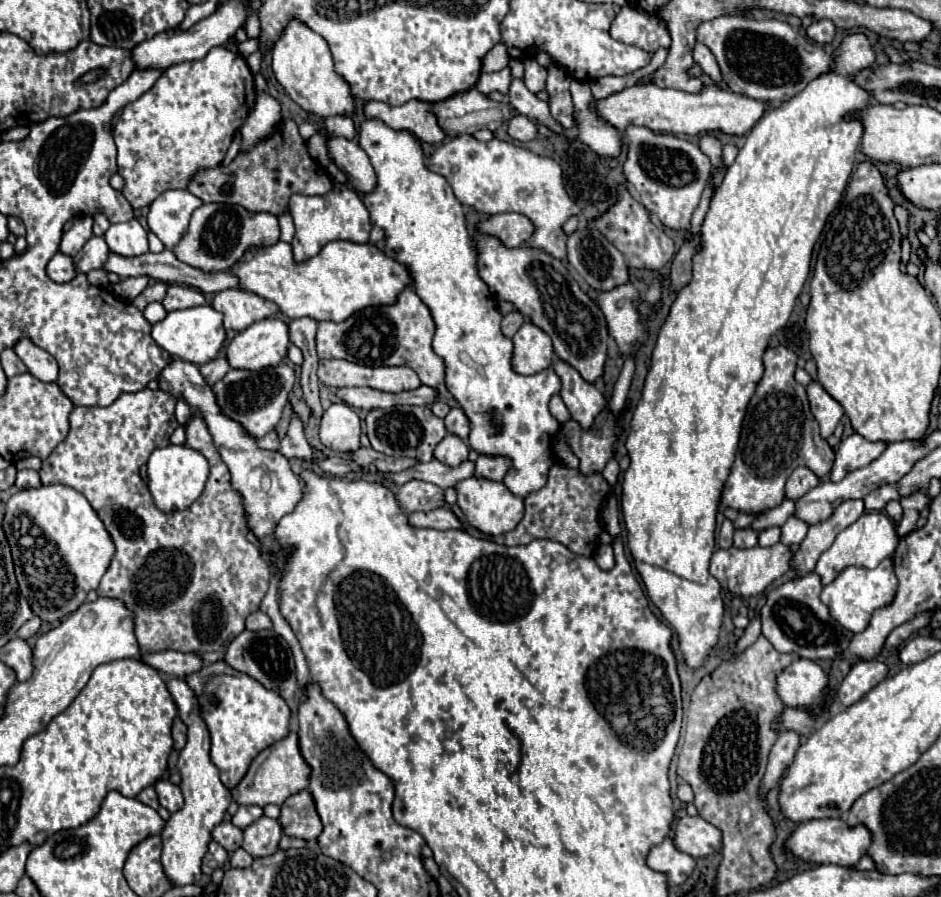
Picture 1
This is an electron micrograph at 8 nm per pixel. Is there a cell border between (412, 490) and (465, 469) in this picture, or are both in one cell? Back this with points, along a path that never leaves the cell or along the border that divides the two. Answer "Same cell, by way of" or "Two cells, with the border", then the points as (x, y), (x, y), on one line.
Two cells, with the border (400, 486), (403, 486), (407, 481), (411, 481), (411, 479), (420, 479), (421, 481), (434, 483), (445, 490)

